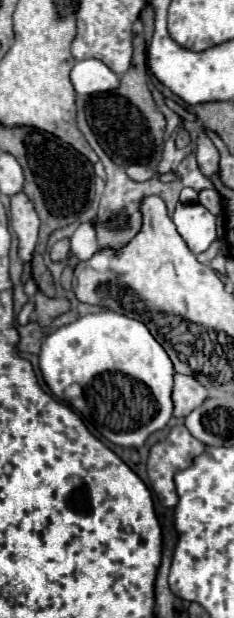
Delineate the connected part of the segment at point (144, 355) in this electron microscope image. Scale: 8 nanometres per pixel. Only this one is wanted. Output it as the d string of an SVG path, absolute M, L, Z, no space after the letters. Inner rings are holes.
M104 310L100 314L88 314L84 318L78 318L76 322L66 324L56 332L52 332L44 340L40 350L40 372L52 394L66 402L68 402L68 396L64 394L66 388L78 384L82 388L82 396L72 400L72 408L112 444L124 448L142 446L152 432L162 430L172 418L172 398L170 398L172 376L174 376L172 362L166 350L148 332L148 328L142 322L132 320L124 314Z

